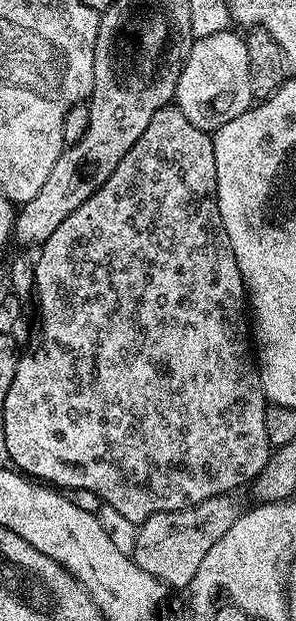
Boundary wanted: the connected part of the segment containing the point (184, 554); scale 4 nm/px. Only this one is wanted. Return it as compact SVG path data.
M219 494L216 498L205 500L196 506L184 510L157 512L144 522L138 523L135 532L134 560L138 566L145 568L149 576L157 576L168 588L186 588L197 576L201 560L213 544L239 519L241 506L234 502L231 494Z

